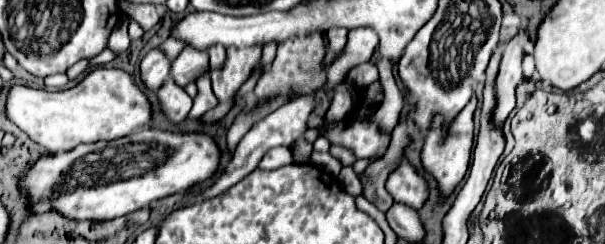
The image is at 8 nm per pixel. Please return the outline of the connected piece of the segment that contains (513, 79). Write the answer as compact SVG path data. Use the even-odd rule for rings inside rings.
M517 34L505 44L505 52L501 58L501 68L497 76L497 110L493 112L493 120L497 124L503 124L509 112L515 108L515 86L523 80L521 62L527 54L523 48L523 42L529 40L529 34Z

